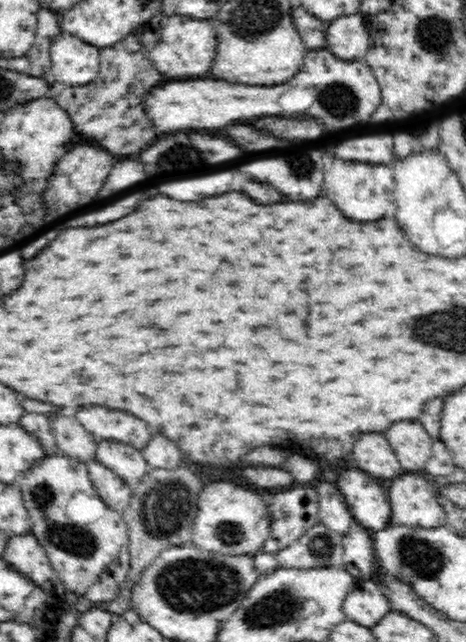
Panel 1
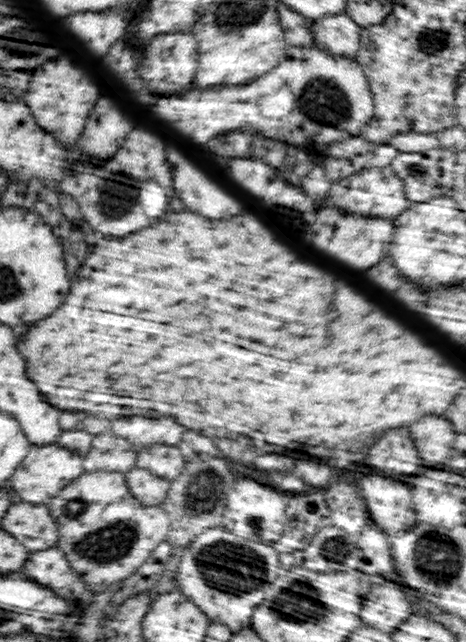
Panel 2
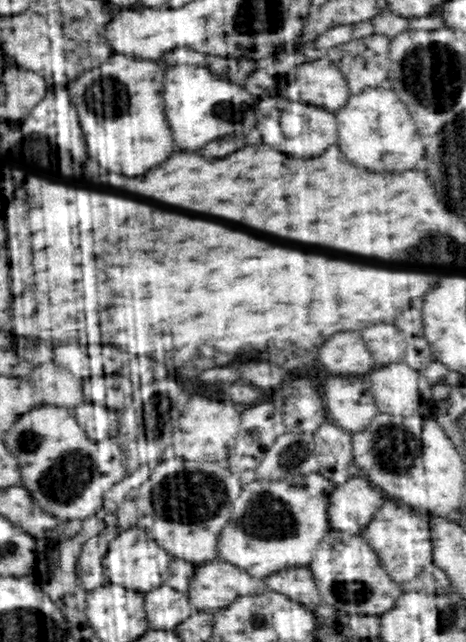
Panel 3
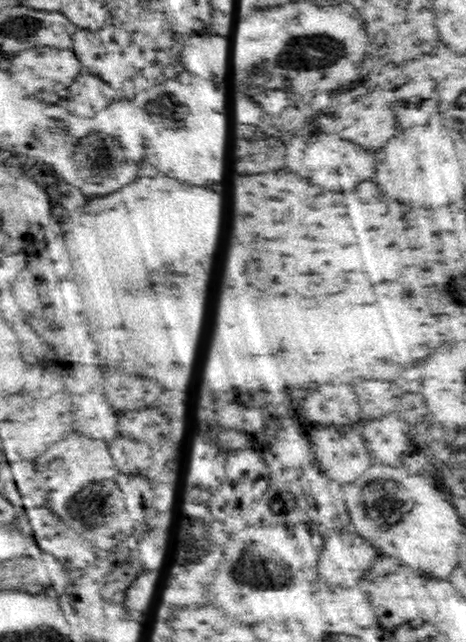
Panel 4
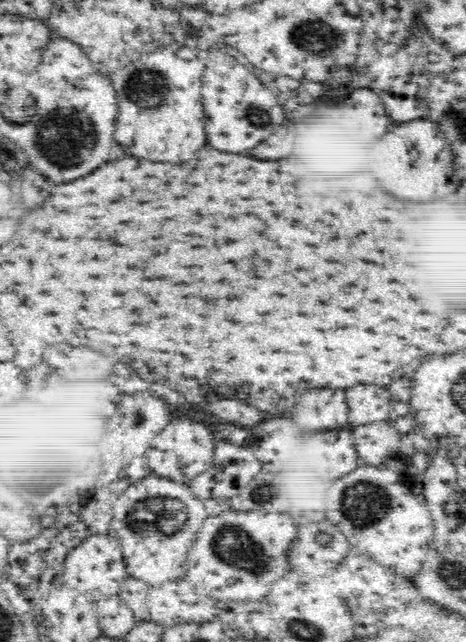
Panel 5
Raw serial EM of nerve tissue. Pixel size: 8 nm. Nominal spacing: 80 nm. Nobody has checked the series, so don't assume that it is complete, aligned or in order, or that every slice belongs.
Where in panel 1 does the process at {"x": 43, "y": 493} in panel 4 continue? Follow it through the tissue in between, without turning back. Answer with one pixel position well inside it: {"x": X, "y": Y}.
{"x": 3, "y": 506}

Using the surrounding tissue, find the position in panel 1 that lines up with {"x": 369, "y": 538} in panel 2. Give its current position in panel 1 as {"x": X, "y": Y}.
{"x": 354, "y": 533}

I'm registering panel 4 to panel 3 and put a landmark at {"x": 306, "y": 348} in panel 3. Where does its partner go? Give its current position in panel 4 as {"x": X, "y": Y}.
{"x": 291, "y": 398}

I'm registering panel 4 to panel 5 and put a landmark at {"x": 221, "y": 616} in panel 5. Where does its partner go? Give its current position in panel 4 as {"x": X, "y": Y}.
{"x": 251, "y": 639}

